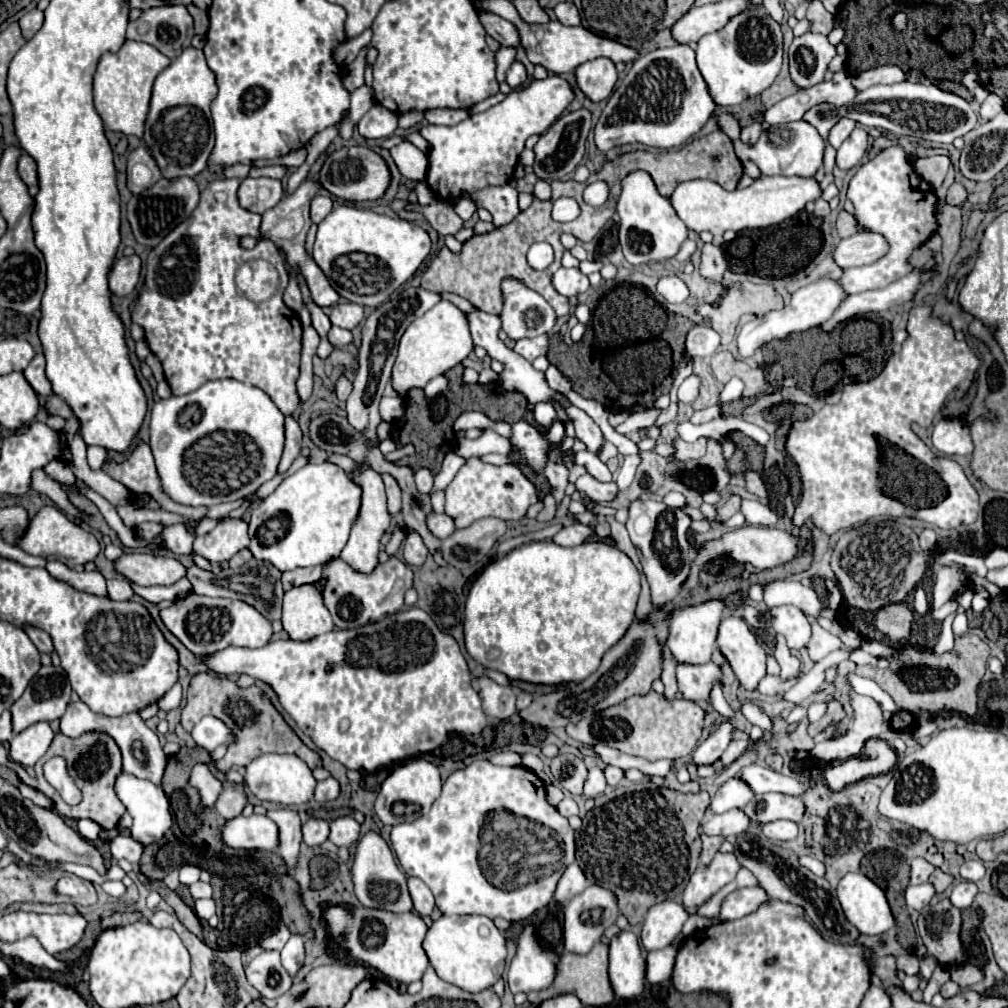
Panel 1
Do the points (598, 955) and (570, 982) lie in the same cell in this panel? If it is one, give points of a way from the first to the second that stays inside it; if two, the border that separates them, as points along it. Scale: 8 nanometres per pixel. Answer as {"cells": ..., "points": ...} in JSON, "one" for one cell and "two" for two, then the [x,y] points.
{"cells":"one","points":[[586,971]]}

